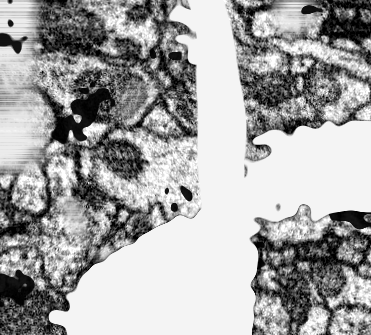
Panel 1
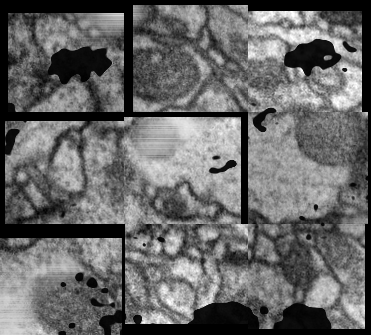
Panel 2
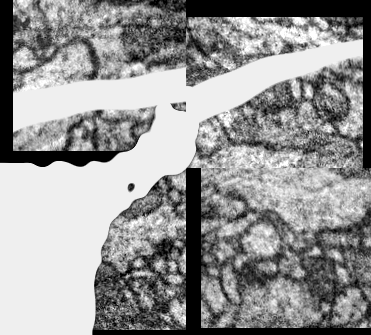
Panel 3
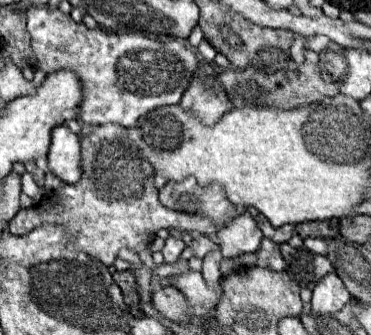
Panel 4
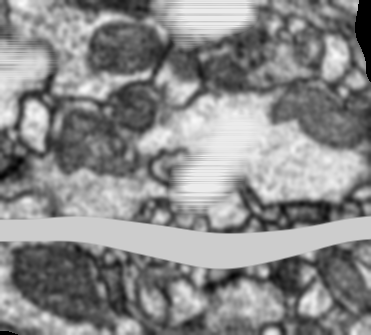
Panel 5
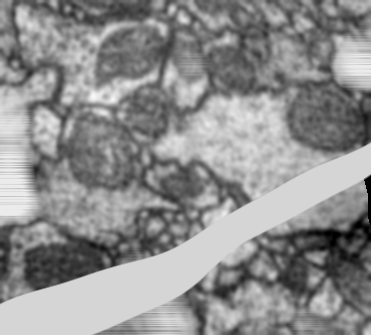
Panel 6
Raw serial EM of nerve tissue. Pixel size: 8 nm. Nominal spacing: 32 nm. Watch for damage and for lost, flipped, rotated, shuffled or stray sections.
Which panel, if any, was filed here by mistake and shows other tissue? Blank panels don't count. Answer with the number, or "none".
none

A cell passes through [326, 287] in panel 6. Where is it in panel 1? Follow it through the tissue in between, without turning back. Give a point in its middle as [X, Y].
[318, 318]

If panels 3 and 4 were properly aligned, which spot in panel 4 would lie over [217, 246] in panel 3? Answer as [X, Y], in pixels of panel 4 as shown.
[199, 241]

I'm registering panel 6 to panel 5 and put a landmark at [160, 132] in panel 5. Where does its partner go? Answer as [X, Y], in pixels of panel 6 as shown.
[175, 137]

